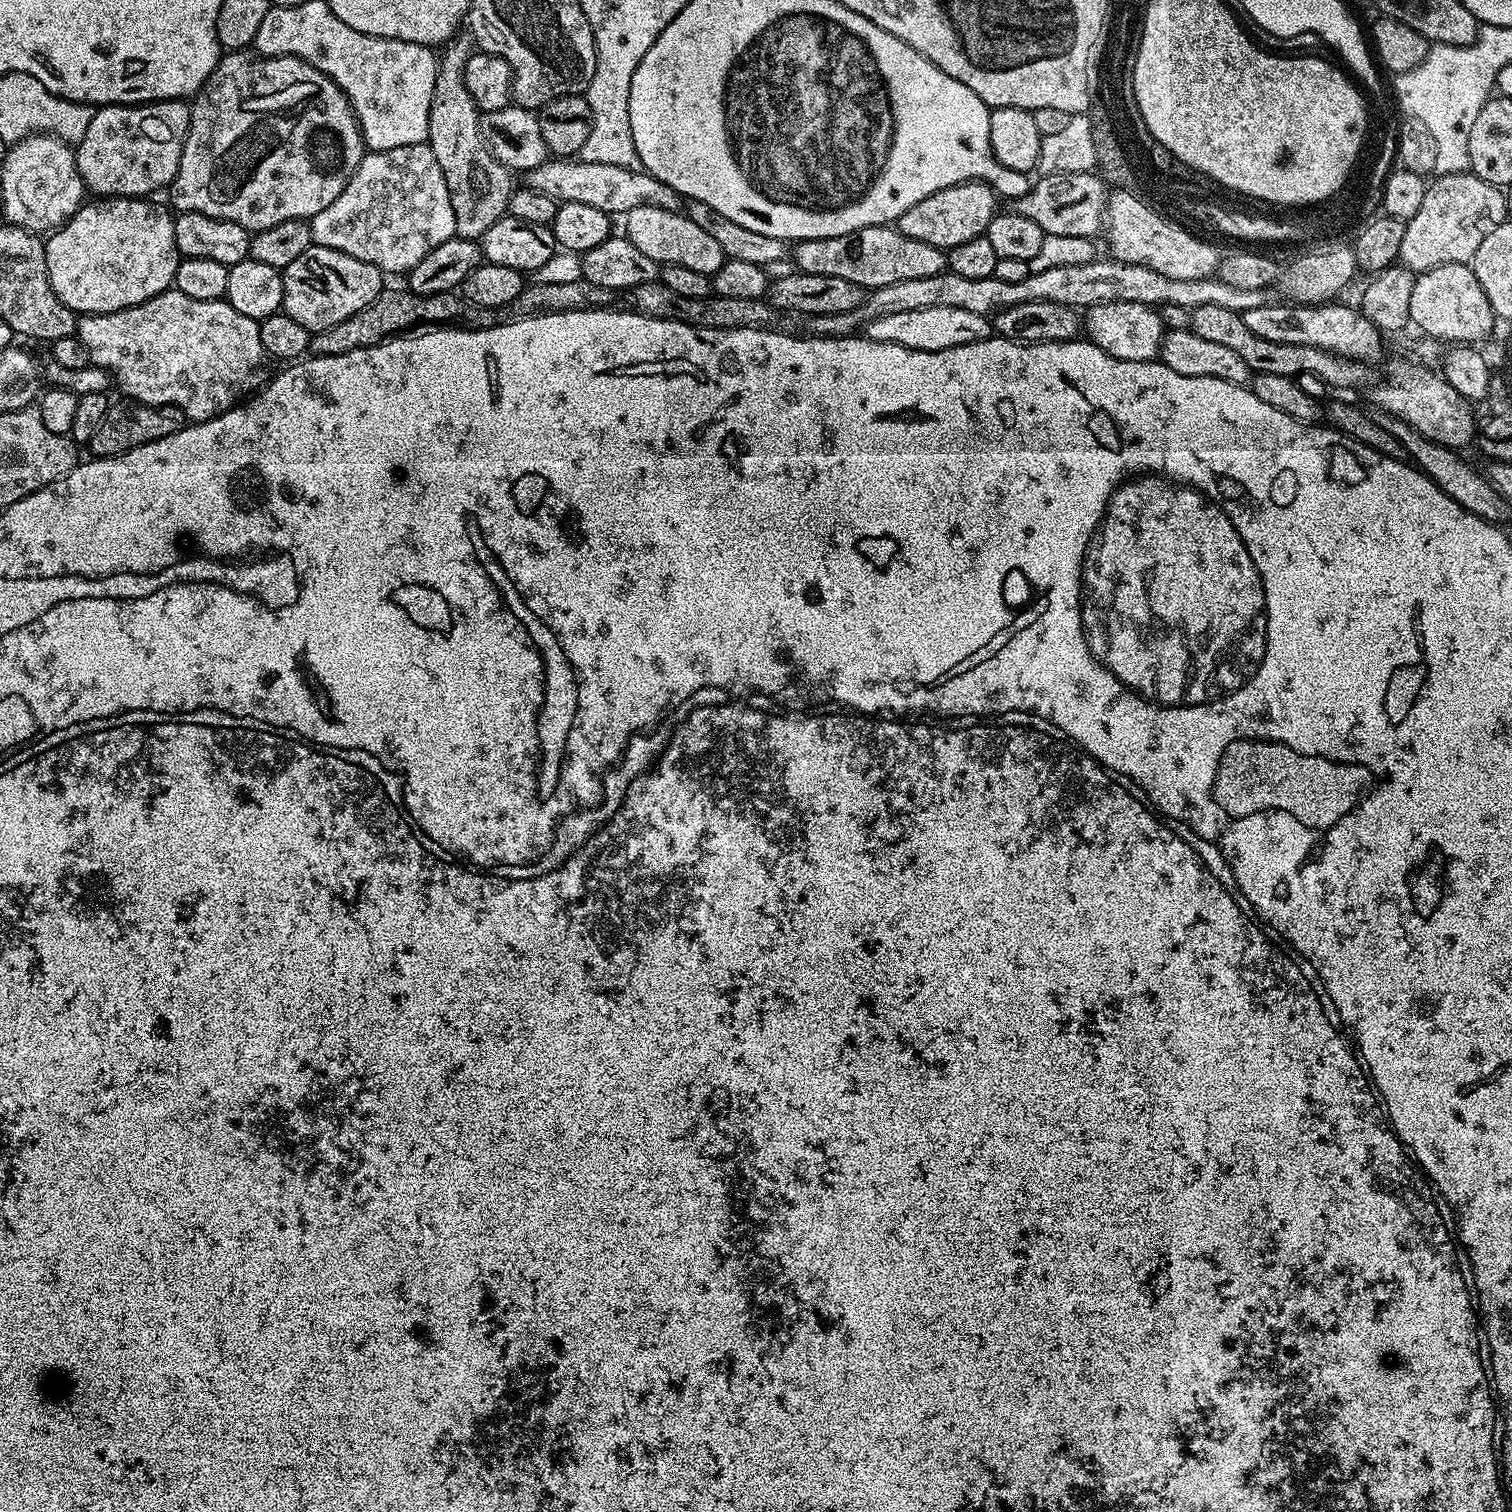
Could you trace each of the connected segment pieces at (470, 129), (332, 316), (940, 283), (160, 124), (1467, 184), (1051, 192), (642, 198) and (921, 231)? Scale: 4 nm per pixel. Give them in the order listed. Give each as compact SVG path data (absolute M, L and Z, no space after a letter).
M456 38L443 49L438 60L436 81L434 82L434 98L430 110L430 122L428 123L427 143L434 150L434 158L438 158L438 166L442 166L442 174L446 178L446 190L450 190L450 206L454 206L454 226L456 235L467 240L479 241L480 237L494 226L508 211L510 194L514 191L513 173L484 144L480 133L481 111L477 108L474 98L470 98L470 90L466 90L464 81L464 67L468 57L472 55L474 48L467 39Z
M317 244L308 248L306 254L294 258L290 266L282 269L282 275L284 278L284 307L282 310L290 318L294 318L294 322L306 326L306 330L311 333L326 330L326 326L338 326L338 322L350 318L350 314L358 314L358 310L370 307L374 298L378 298L378 294L386 288L385 273L375 268L370 262L350 258L350 254L342 254L342 250L330 250L326 246Z
M1111 258L1092 260L1089 264L1056 264L1053 268L1042 269L1041 272L1033 271L1022 282L1002 282L997 276L977 280L962 278L962 274L945 270L942 274L934 274L934 278L910 278L906 282L890 282L890 286L875 289L863 304L848 312L813 316L807 321L807 331L817 336L844 336L855 333L874 318L899 314L906 310L926 310L926 306L958 306L958 310L970 310L974 314L991 317L1004 308L1031 300L1058 302L1077 310L1087 310L1102 302L1142 302L1149 306L1169 304L1189 310L1198 306L1223 306L1225 310L1242 313L1265 304L1264 295L1266 292L1263 288L1238 290L1238 286L1230 286L1219 278L1166 278L1166 274L1150 270L1150 266L1123 264Z
M184 100L97 107L90 118L90 127L74 148L85 189L96 198L148 198L159 188L167 189L178 174L191 117L192 109Z
M1471 171L1436 176L1433 181L1428 184L1418 214L1407 220L1402 234L1399 263L1414 274L1443 264L1469 263L1486 234L1490 234L1494 226L1504 223L1509 215L1508 204L1500 193L1503 191L1472 175Z
M1095 171L1082 173L1058 173L1040 176L1029 192L1024 192L1013 204L1011 211L1030 218L1042 226L1045 237L1073 236L1080 240L1092 236L1106 224L1106 184Z
M549 158L526 173L527 187L546 194L557 202L586 202L609 214L623 214L634 210L634 206L658 206L658 210L679 212L682 197L666 182L654 178L649 172L600 162L586 162L576 158Z
M970 180L966 184L955 184L946 190L938 190L930 194L930 198L922 198L922 202L914 202L906 214L894 221L894 227L906 238L918 238L918 242L930 242L930 246L945 250L954 246L962 246L962 242L970 242L970 238L985 235L990 222L996 217L998 205L992 193L993 185L979 180Z

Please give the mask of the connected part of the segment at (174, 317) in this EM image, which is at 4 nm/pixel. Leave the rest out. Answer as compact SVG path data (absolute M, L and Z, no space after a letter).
M169 290L138 306L117 312L81 315L76 321L76 335L86 346L89 361L95 367L111 372L115 387L121 388L129 401L157 406L169 404L182 410L192 422L221 416L237 402L255 393L269 375L270 357L262 350L260 321L238 314L227 299L199 300Z

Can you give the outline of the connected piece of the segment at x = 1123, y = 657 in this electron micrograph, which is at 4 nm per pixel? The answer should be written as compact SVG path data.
M1140 474L1135 478L1125 479L1117 488L1110 498L1108 509L1104 512L1098 538L1093 539L1088 546L1082 573L1080 621L1084 623L1084 637L1088 640L1088 648L1095 660L1109 668L1125 686L1137 692L1139 696L1165 706L1211 704L1221 696L1237 692L1246 681L1252 679L1262 662L1268 637L1266 585L1254 566L1238 530L1217 504L1212 503L1203 492L1187 486L1177 486L1159 474Z

